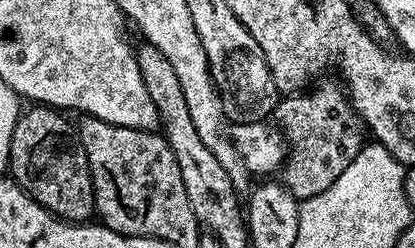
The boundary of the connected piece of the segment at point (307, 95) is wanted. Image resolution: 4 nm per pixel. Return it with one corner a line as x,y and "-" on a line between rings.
318,79
302,91
282,95
275,109
288,148
285,163
279,169
279,180
298,202
323,194
367,143
367,127
353,108
346,89
325,79

